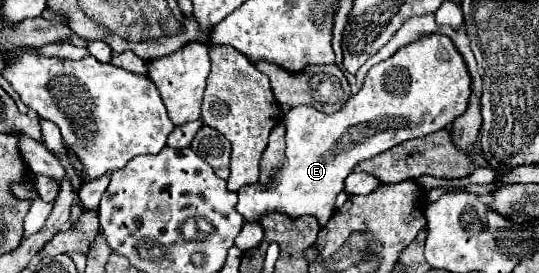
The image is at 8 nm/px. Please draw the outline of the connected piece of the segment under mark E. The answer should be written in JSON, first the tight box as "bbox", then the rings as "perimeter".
{"bbox":[237,33,471,227],"perimeter":[[[441,33],[419,37],[417,41],[397,49],[395,55],[391,55],[389,59],[371,67],[359,93],[351,95],[351,99],[339,111],[327,115],[309,105],[293,107],[285,117],[285,125],[287,125],[285,165],[271,177],[267,185],[255,183],[255,185],[241,187],[237,191],[239,195],[237,211],[245,217],[245,221],[259,221],[261,215],[269,211],[283,211],[291,217],[315,215],[319,219],[320,226],[324,227],[331,217],[331,209],[337,193],[343,191],[343,179],[353,171],[353,167],[359,161],[371,159],[407,139],[423,137],[439,129],[445,129],[447,125],[453,123],[455,117],[463,115],[463,111],[467,109],[469,93],[471,93],[471,77],[453,41]]]}

